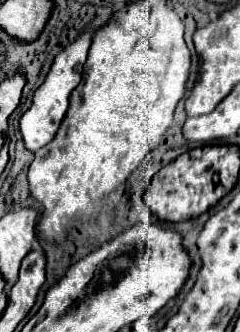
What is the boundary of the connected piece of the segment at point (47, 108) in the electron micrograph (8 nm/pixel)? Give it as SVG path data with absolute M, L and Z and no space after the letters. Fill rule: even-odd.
M84 31L74 43L70 43L62 53L58 53L46 81L36 89L32 107L20 119L20 133L24 137L24 145L26 145L28 151L38 151L40 147L48 145L52 141L52 137L56 137L56 133L60 129L60 123L62 123L62 119L68 111L70 93L82 81L80 73L82 73L82 65L84 65L86 57L88 57L90 41L92 41L92 31Z

